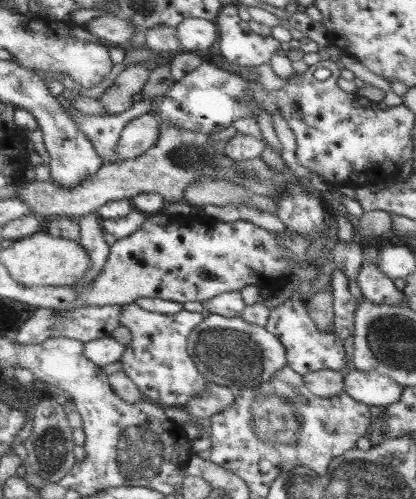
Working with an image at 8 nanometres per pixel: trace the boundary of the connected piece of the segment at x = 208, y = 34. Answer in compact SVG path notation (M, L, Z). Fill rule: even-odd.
M203 18L184 19L176 27L181 51L208 50L218 40L217 26L214 20Z

